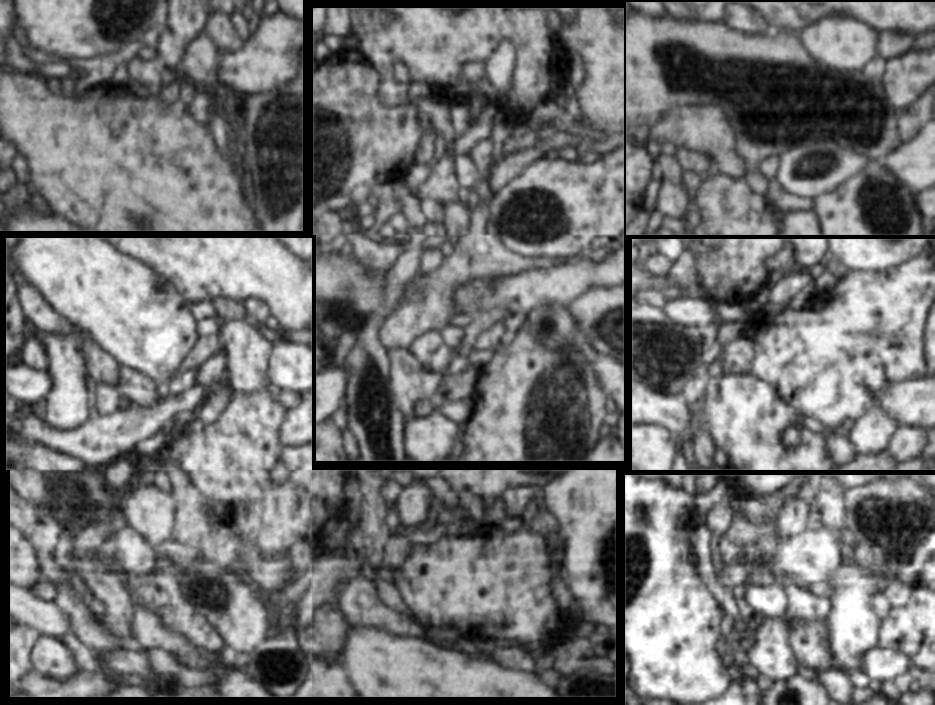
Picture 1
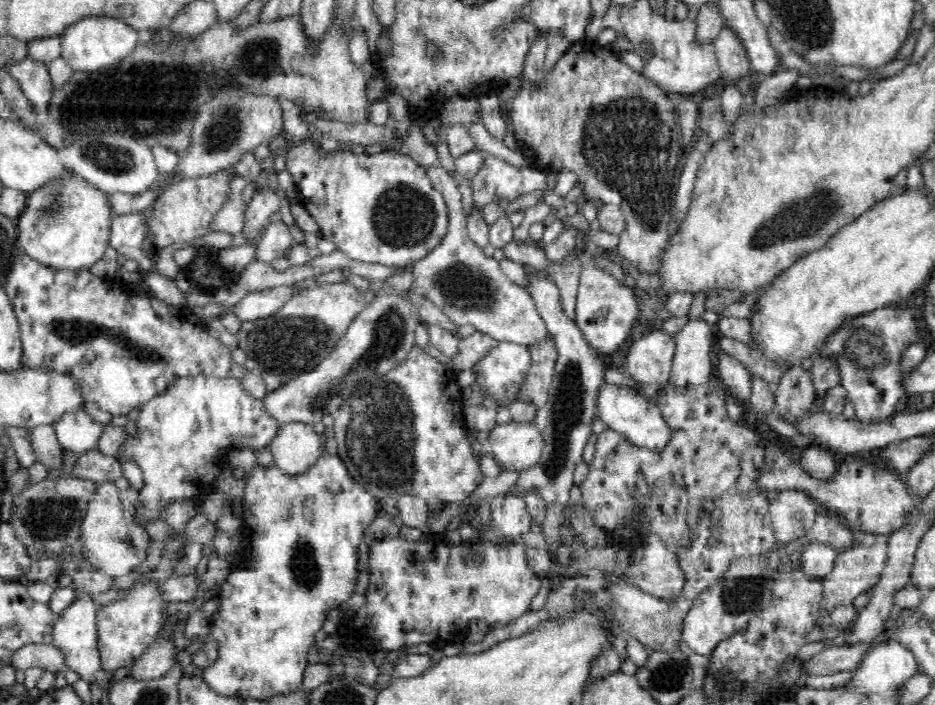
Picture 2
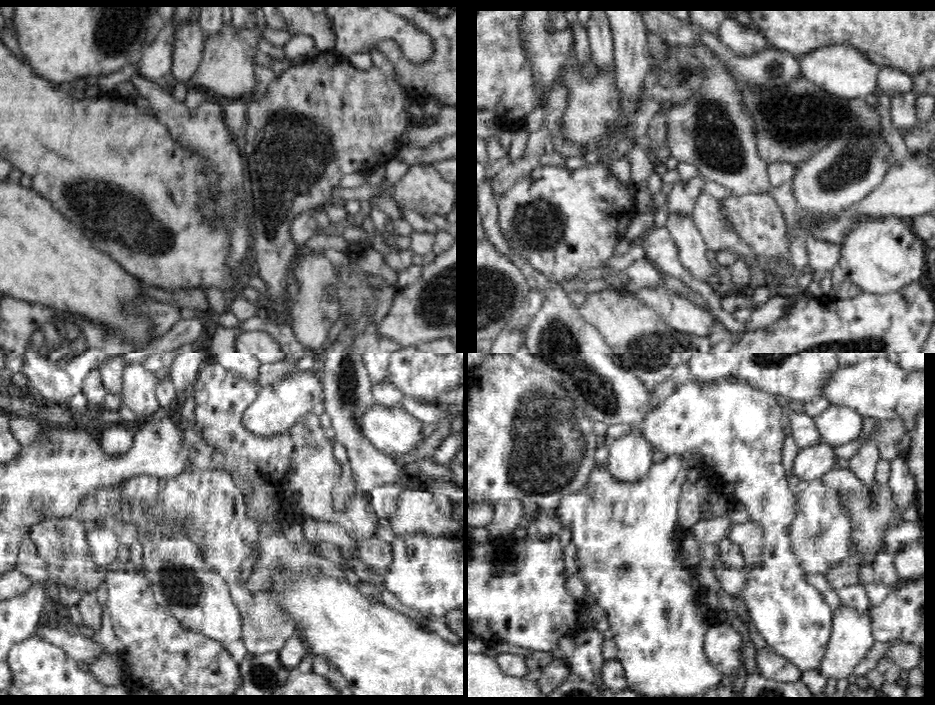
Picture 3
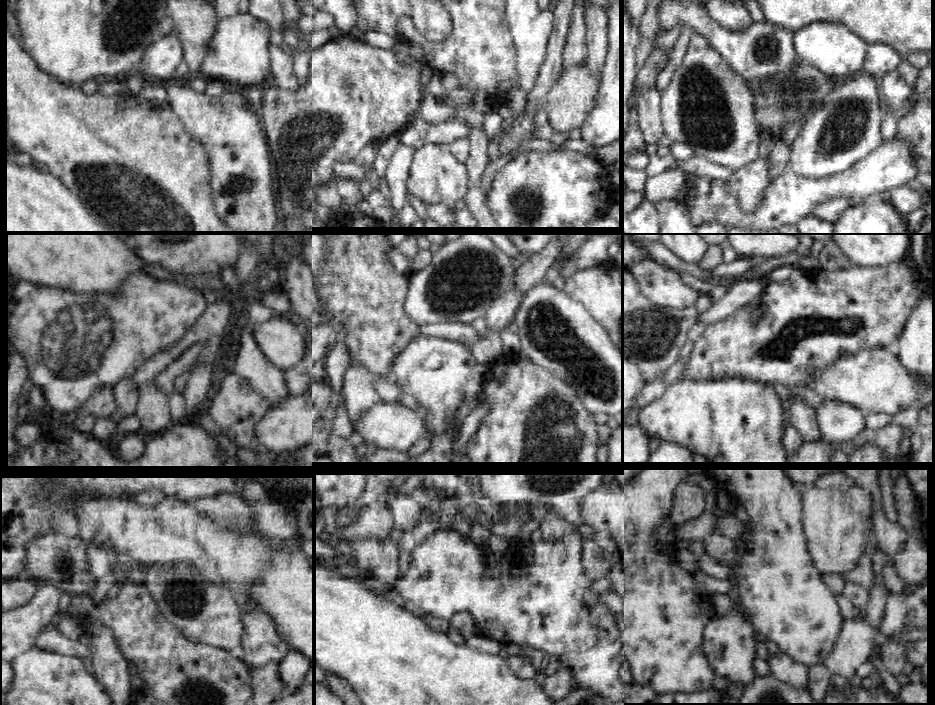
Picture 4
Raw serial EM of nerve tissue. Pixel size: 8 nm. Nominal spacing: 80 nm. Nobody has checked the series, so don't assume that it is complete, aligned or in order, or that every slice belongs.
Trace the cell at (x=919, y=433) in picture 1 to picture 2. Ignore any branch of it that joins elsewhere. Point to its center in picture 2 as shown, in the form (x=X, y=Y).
(x=42, y=439)

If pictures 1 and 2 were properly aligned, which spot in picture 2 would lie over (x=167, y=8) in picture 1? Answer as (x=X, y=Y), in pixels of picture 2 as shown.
(x=758, y=12)

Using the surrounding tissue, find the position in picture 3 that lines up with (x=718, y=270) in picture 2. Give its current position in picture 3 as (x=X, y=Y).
(x=201, y=275)

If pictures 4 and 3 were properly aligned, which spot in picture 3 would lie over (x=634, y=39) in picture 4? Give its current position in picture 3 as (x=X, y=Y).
(x=645, y=58)

